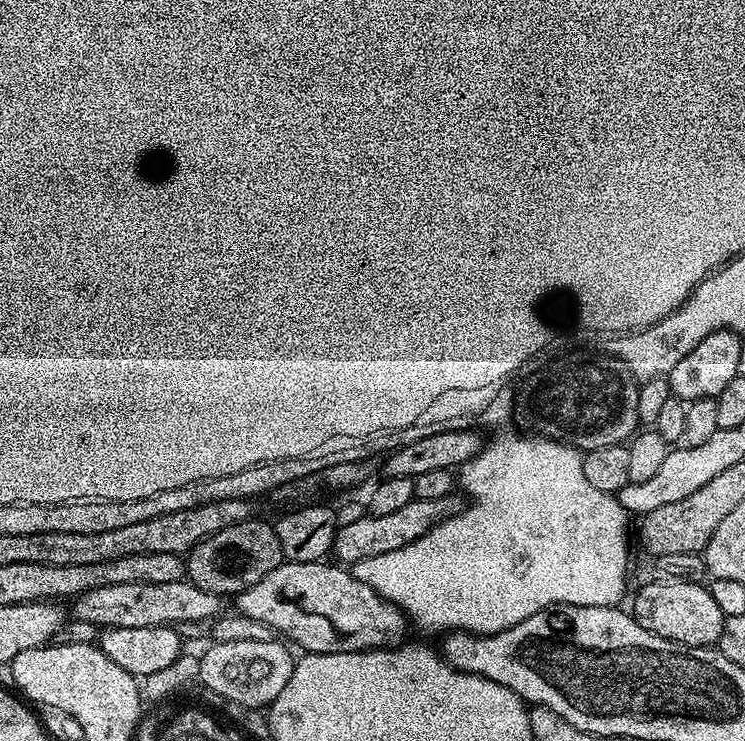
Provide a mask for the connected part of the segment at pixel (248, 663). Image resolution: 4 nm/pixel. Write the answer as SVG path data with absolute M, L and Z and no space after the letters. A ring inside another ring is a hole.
M279 639L270 642L212 642L208 645L209 648L200 656L198 680L214 695L221 696L221 701L263 709L271 705L272 700L282 694L282 686L290 682L294 656L288 653L289 645Z

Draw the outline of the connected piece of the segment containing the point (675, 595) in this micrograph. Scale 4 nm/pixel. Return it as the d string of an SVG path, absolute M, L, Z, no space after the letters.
M656 578L653 584L642 585L632 600L630 611L638 626L672 640L675 644L684 644L687 648L715 645L725 622L722 610L718 610L718 602L714 602L711 591L703 583L690 580Z

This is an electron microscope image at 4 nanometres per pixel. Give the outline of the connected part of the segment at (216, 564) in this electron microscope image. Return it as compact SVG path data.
M260 519L238 522L238 526L218 530L218 534L210 534L210 538L198 542L186 556L187 579L221 598L235 597L236 593L254 586L254 582L262 582L270 570L285 563L285 558L275 527Z

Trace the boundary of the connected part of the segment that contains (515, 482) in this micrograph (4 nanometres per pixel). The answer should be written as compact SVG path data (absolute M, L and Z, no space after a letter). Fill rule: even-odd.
M531 435L504 436L489 444L487 441L480 453L459 469L459 487L461 484L465 488L470 501L460 515L443 520L425 536L410 542L410 546L402 546L402 550L362 558L362 562L351 565L352 576L400 607L415 627L417 624L439 634L459 630L489 636L551 604L619 605L628 580L629 513L613 493L597 490L586 482L580 449L546 436Z

